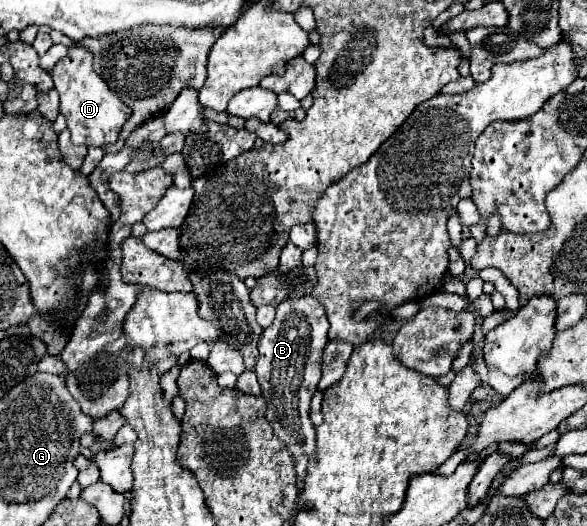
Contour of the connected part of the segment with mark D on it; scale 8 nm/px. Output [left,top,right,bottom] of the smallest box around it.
[51,44,131,148]

